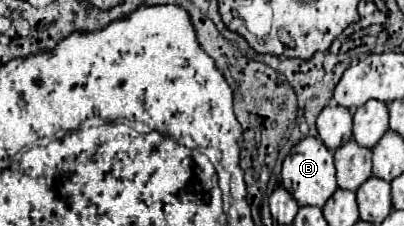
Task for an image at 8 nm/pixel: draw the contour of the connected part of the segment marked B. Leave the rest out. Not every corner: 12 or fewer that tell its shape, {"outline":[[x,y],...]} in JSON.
{"outline":[[318,137],[298,141],[282,185],[300,205],[322,207],[338,189],[334,153]]}

